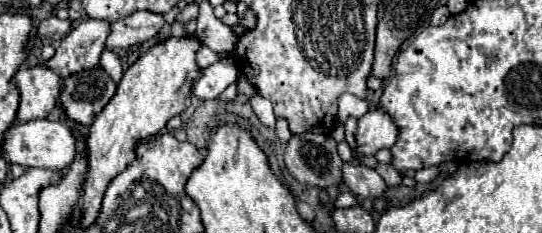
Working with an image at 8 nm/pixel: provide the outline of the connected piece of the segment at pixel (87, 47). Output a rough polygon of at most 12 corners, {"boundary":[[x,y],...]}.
{"boundary":[[87,18],[41,66],[59,78],[91,70],[109,22]]}

